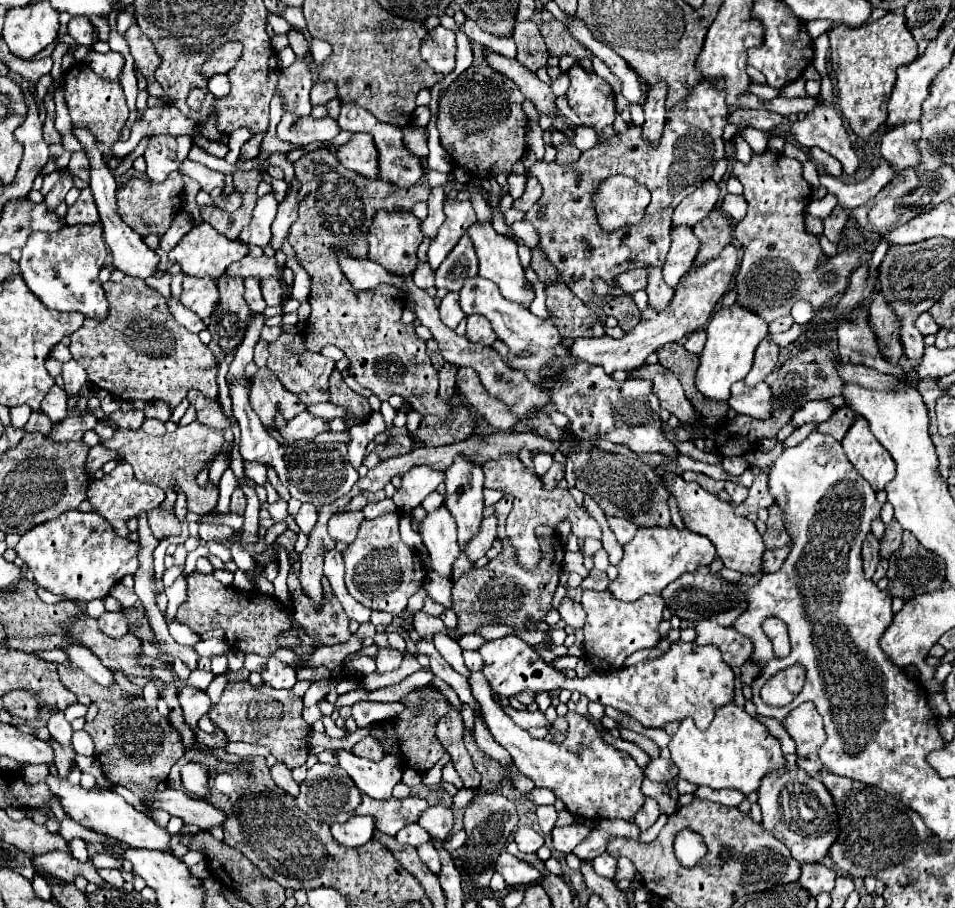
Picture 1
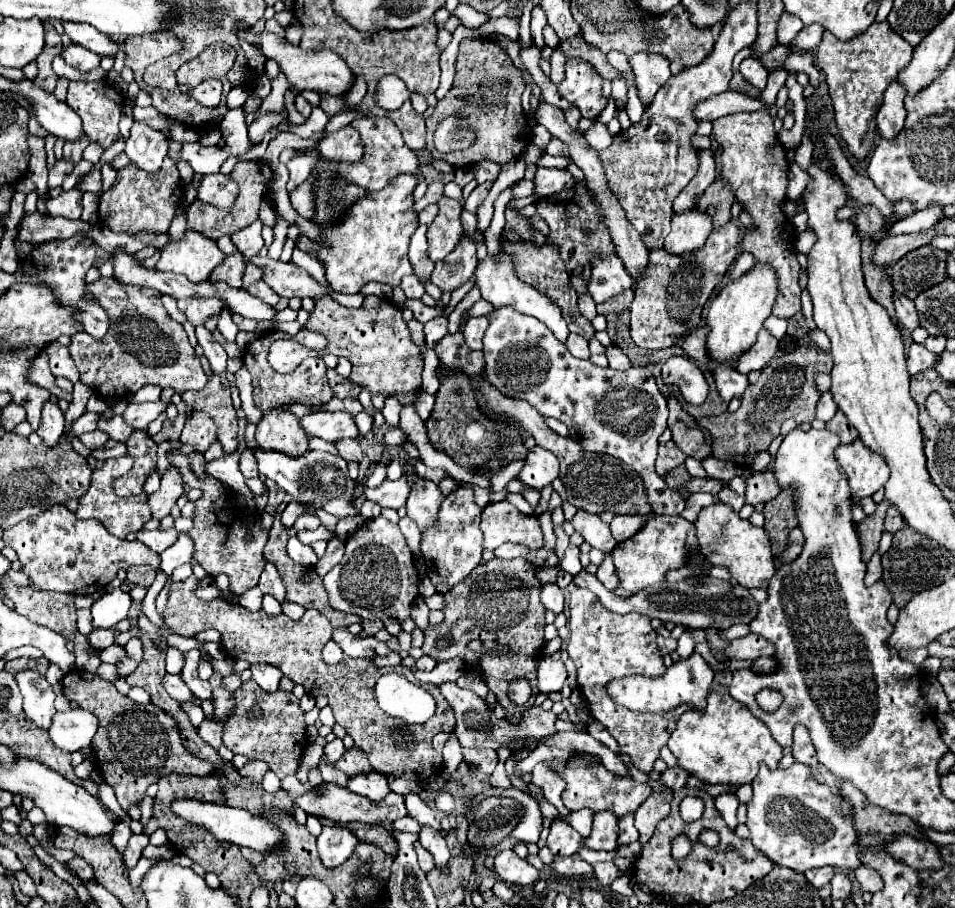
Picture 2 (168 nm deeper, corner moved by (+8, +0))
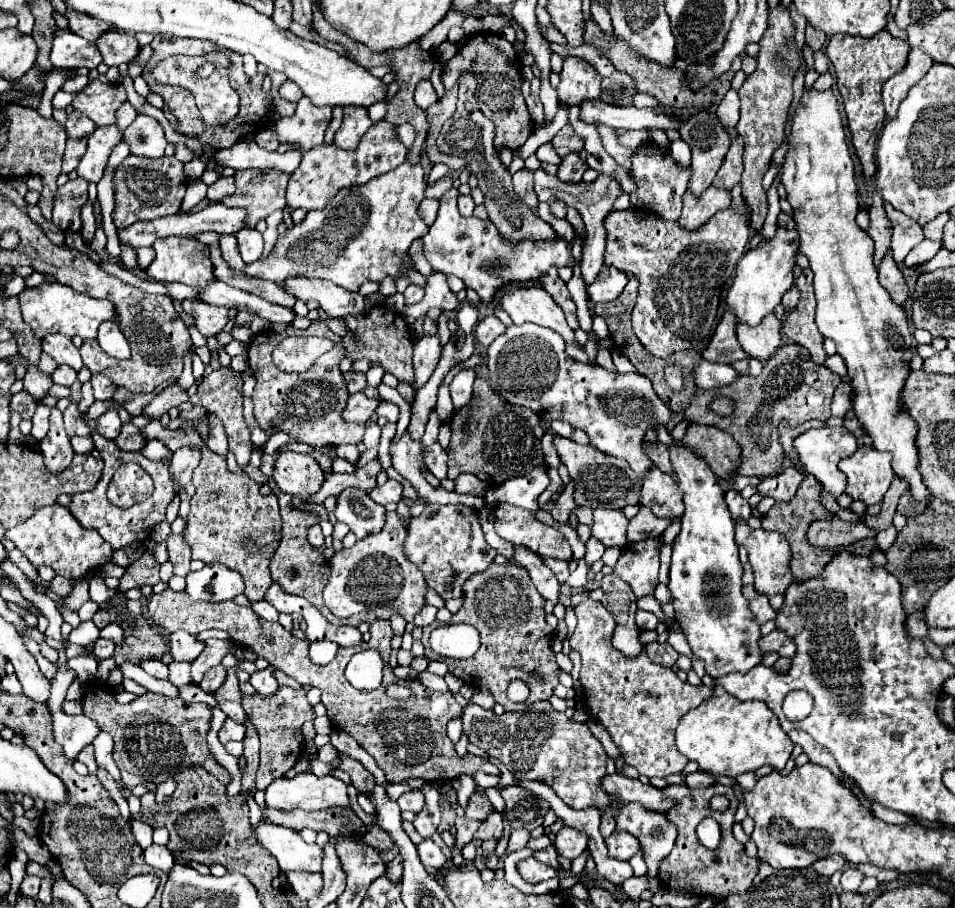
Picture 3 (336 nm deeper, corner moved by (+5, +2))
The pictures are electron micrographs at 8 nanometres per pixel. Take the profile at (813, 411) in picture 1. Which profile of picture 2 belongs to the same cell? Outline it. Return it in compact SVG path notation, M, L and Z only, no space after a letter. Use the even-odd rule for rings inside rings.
M827 390L827 392L821 394L821 400L819 400L819 404L817 404L817 418L829 422L829 420L835 416L835 412L837 412L837 404L835 404L835 400L833 400L831 390Z

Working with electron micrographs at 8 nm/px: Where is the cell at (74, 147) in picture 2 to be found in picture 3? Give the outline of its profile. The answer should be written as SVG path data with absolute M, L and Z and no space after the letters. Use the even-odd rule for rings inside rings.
M78 114L76 118L66 122L66 134L68 138L86 138L96 130L96 126L88 120L88 116Z

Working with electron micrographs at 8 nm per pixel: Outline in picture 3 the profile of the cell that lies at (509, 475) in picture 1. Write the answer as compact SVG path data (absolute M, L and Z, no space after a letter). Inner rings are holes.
M596 508L594 510L594 524L592 524L592 536L598 538L606 548L618 546L622 548L626 544L626 516L622 510L606 510Z

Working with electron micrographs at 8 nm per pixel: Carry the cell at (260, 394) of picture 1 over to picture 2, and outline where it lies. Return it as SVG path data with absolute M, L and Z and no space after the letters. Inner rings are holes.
M267 410L257 424L257 444L263 450L281 450L291 458L303 456L309 450L309 440L297 418L285 410Z

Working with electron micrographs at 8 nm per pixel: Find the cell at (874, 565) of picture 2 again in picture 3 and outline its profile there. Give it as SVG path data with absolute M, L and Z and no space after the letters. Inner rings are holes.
M890 526L888 530L884 530L884 532L878 532L878 534L876 534L876 542L878 542L878 546L880 546L880 550L882 550L882 552L886 552L886 550L892 546L894 538L896 538L896 530L894 530L894 526Z

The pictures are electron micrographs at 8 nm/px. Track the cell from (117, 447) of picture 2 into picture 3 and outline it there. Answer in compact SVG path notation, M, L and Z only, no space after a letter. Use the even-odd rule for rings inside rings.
M122 424L122 430L118 434L118 438L114 440L114 444L120 448L120 450L128 450L128 452L136 452L136 450L142 450L146 440L142 438L142 434L138 432L138 428L134 424Z

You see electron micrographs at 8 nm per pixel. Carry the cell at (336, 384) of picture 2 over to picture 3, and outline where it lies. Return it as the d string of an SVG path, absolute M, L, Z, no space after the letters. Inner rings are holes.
M344 372L344 380L346 380L348 394L356 394L366 388L366 376L362 372Z

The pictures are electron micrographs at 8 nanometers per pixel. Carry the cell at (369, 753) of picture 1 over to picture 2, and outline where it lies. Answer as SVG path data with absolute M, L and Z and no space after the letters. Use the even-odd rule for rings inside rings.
M351 748L347 750L339 762L335 762L335 768L345 772L349 778L353 778L355 774L365 774L371 772L371 764L367 760L367 754L359 748Z

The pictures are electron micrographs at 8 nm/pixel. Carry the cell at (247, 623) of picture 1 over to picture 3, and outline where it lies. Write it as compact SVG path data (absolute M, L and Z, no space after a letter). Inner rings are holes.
M166 588L162 594L154 594L148 602L148 614L150 614L150 620L152 620L152 626L156 626L158 630L162 630L162 634L172 634L176 630L186 630L190 634L198 634L202 630L208 630L208 628L218 628L218 630L226 630L230 634L230 640L238 646L246 646L246 648L252 648L256 652L256 656L264 658L272 668L288 674L290 678L294 678L296 682L300 684L308 684L308 686L316 686L322 690L322 702L328 710L328 718L332 722L332 726L336 728L342 728L346 732L350 732L356 742L376 760L376 764L384 770L386 774L386 780L388 782L404 782L404 780L412 780L412 778L422 778L424 782L450 782L452 778L460 776L460 774L474 774L474 772L484 772L484 774L500 774L500 770L488 762L486 758L458 758L456 756L456 750L452 746L452 742L448 740L446 736L446 724L452 720L452 718L458 718L462 716L462 706L456 702L456 698L450 694L450 692L434 692L430 688L426 688L420 680L400 680L394 676L390 664L388 664L388 658L390 658L390 640L392 640L392 628L390 628L390 622L388 620L374 620L369 625L370 639L366 644L362 644L362 648L370 648L370 645L374 645L374 648L380 652L382 660L384 660L383 669L383 682L380 688L376 690L356 690L344 676L344 668L348 664L348 660L356 653L356 648L359 651L360 646L340 647L336 658L326 664L326 666L318 666L318 664L312 664L312 660L308 658L308 646L310 642L308 640L302 640L302 638L296 638L292 636L292 632L288 632L282 624L278 622L268 622L264 618L260 618L250 606L238 606L234 600L232 600L232 608L226 608L224 606L226 602L194 602L190 600L190 596L182 590L182 592L174 592L172 588ZM392 682L398 682L398 684L404 684L404 686L410 686L412 692L414 692L414 698L410 702L396 702L392 698L388 698L384 694L384 688Z

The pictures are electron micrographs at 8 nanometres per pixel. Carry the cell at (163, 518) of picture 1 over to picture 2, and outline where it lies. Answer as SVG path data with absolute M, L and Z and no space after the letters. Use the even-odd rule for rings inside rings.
M169 466L161 476L161 488L149 496L149 506L153 512L153 518L165 518L175 502L185 494L183 490L183 476L175 466Z

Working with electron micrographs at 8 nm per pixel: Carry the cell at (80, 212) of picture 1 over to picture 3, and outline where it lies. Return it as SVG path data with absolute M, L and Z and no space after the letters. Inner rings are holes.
M76 178L72 182L66 182L62 188L58 188L54 196L54 210L52 210L52 222L62 230L78 232L82 228L80 220L80 208L88 200L86 194L88 182L84 178Z

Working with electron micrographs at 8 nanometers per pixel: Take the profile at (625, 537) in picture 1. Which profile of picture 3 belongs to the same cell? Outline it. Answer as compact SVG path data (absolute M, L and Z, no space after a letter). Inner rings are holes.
M640 506L638 514L634 518L630 518L628 532L626 532L628 542L638 542L648 536L660 536L668 528L668 524L670 524L668 520L654 516L654 512L650 512L650 508Z

